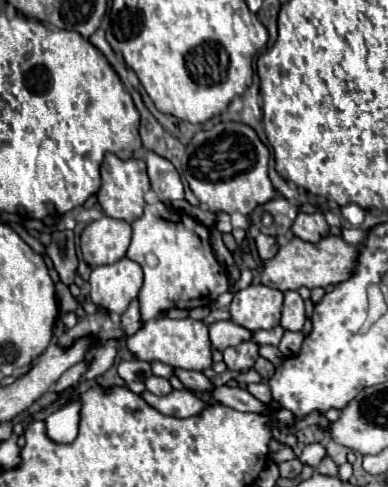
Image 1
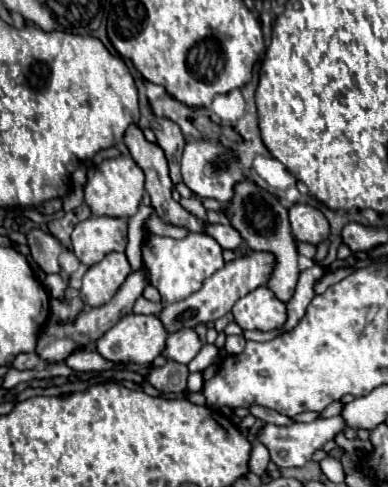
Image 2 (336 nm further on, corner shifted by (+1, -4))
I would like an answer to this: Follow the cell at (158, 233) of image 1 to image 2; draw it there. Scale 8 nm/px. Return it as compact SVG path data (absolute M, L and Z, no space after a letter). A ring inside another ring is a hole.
M189 233L183 239L147 235L143 243L143 267L149 273L149 283L161 293L161 301L175 303L201 289L203 281L225 265L221 251L219 243L203 233Z

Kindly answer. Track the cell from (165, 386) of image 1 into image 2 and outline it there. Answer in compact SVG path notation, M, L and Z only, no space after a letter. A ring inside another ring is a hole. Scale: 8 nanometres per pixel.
M167 361L163 367L155 367L147 379L149 383L163 391L163 393L181 393L187 387L187 377L189 377L189 369L187 365L181 365L177 361Z

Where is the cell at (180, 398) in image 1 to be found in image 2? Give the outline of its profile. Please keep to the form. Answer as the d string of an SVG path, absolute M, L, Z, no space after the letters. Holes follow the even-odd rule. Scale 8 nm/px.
M337 415L337 417L329 417L329 419L321 417L311 423L293 423L289 427L265 425L265 429L257 435L257 439L261 443L265 443L265 447L271 453L271 461L275 461L277 467L303 467L317 449L321 449L327 441L335 439L343 429L345 429L345 419L341 419L341 415Z

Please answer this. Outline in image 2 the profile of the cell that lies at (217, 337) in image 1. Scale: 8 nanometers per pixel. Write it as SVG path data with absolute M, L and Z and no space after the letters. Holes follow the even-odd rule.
M181 329L167 337L165 351L161 353L167 359L173 359L177 363L189 363L201 349L201 341L193 329Z

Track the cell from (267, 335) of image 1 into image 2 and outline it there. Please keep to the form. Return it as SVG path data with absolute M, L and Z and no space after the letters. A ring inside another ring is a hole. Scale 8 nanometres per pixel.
M205 343L205 345L201 347L201 351L191 359L191 363L189 363L187 367L189 367L191 373L195 373L195 371L203 371L203 369L207 369L209 365L213 365L215 357L217 357L217 347Z

